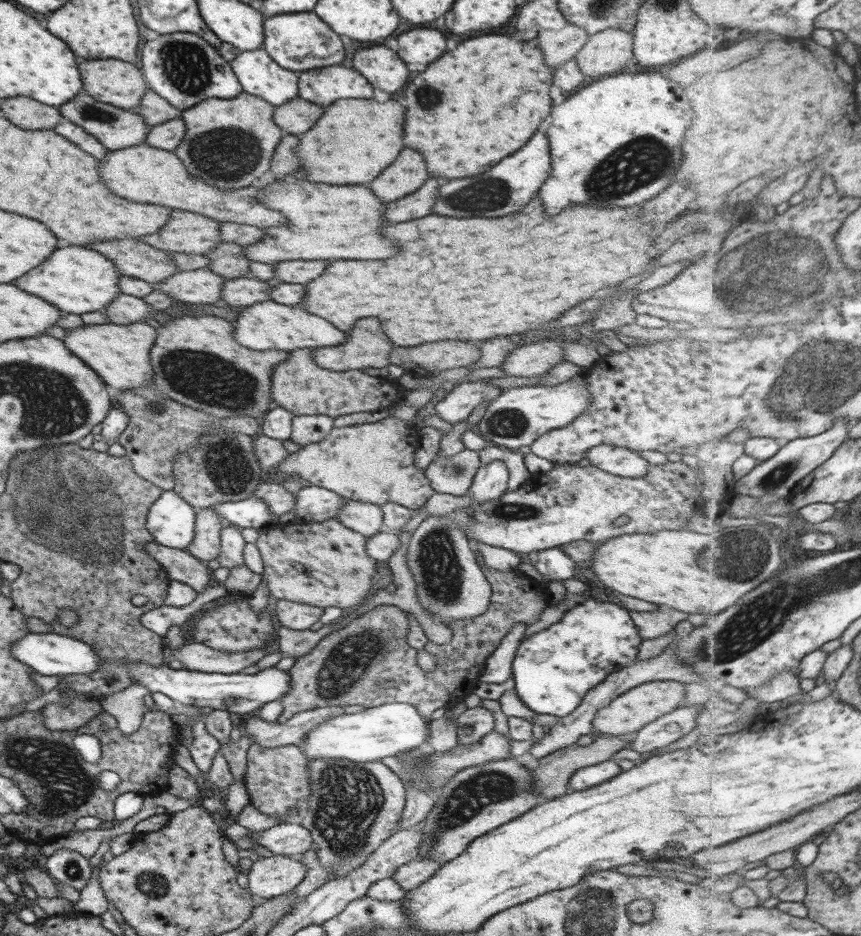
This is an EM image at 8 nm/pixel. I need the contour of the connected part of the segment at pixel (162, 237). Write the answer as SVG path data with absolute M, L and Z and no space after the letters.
M171 209L169 221L155 233L139 238L149 246L165 252L210 254L221 242L219 221L201 214Z

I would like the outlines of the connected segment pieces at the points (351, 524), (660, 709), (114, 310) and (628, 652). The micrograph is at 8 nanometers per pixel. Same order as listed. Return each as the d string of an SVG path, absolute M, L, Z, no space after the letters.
M345 499L334 518L341 526L367 538L378 533L383 516L380 506L372 503Z
M655 680L638 684L625 692L619 693L605 707L595 711L593 719L591 719L593 735L634 735L645 724L649 724L655 718L659 718L659 716L677 708L683 698L685 698L685 683L675 680Z
M127 294L115 295L109 301L107 308L101 310L111 324L127 325L132 322L148 322L154 315L153 308L145 304L142 298L133 297Z
M580 601L558 622L521 641L511 663L513 691L519 700L535 714L561 718L611 671L634 664L641 638L628 612L609 602Z

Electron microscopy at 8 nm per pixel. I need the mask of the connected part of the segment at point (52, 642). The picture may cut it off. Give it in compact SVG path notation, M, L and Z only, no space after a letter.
M59 631L47 634L29 633L11 644L11 657L27 665L34 672L43 676L51 675L87 675L103 668L105 661L99 658L98 653L73 637L61 635Z

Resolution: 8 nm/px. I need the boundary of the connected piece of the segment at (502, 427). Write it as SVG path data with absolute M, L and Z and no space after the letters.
M585 367L579 368L574 377L555 386L533 385L501 390L501 394L486 406L483 416L476 422L477 434L497 447L519 450L521 446L530 446L542 434L571 424L591 401L584 378L586 370Z

